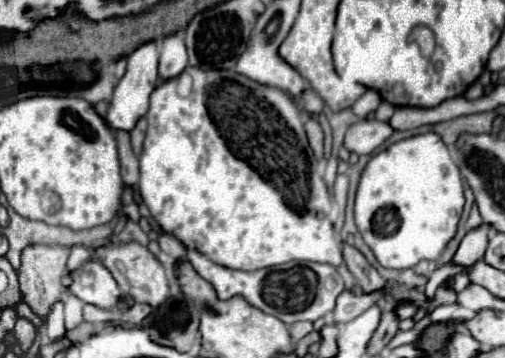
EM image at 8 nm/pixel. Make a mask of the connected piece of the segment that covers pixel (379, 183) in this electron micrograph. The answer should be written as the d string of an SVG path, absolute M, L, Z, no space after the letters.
M427 132L391 144L365 166L355 194L355 224L383 268L413 268L419 260L437 260L455 236L465 204L463 178L439 134Z

